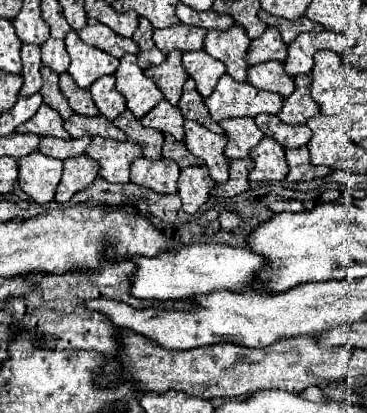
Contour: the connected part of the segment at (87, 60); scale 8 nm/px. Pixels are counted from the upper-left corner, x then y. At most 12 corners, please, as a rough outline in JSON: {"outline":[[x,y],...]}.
{"outline":[[65,36],[71,56],[67,72],[79,88],[115,74],[117,58]]}

